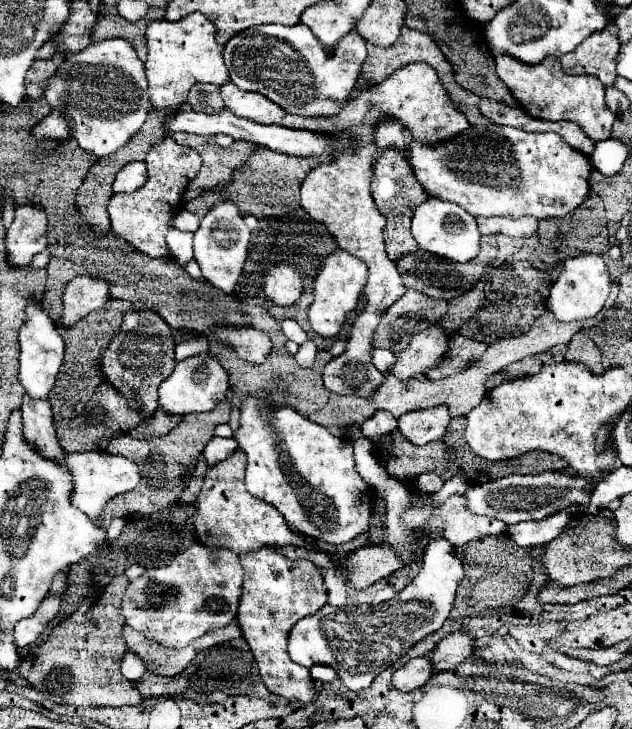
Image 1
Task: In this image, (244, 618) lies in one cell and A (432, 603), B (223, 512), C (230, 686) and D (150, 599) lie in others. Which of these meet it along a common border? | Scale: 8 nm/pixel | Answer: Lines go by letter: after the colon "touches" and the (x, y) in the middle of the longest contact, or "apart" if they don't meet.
A: touches (289, 634)
B: touches (258, 549)
C: touches (259, 672)
D: touches (242, 586)

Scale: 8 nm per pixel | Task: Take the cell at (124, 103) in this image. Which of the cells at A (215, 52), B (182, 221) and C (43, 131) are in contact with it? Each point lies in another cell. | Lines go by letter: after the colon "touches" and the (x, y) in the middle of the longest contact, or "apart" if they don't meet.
A: touches (147, 84)
B: apart
C: touches (65, 119)

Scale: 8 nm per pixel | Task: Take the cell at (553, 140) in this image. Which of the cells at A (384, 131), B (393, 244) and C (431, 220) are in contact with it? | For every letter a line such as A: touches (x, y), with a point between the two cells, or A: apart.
A: touches (407, 148)
B: touches (417, 178)
C: touches (454, 203)

